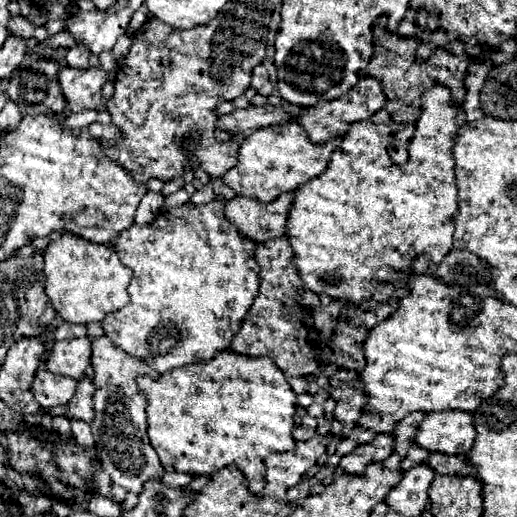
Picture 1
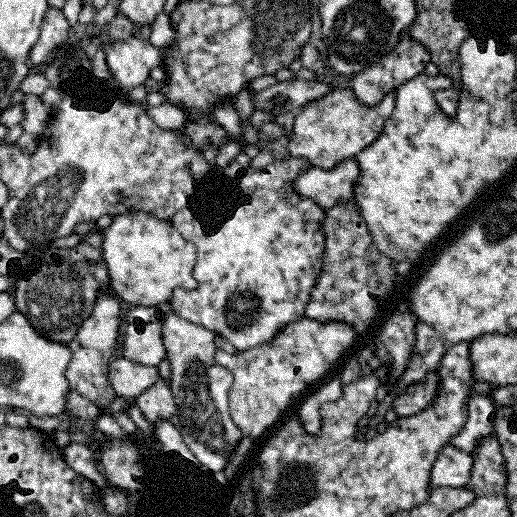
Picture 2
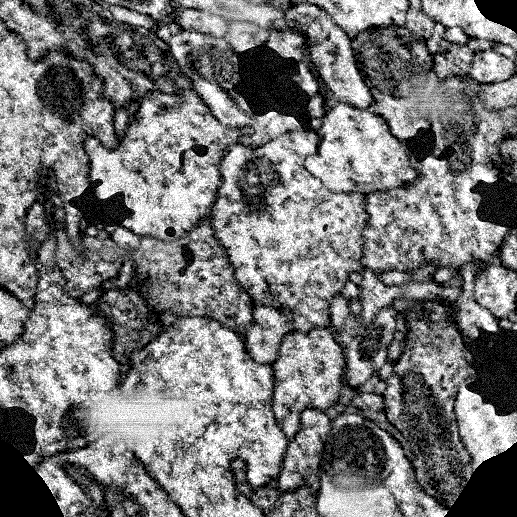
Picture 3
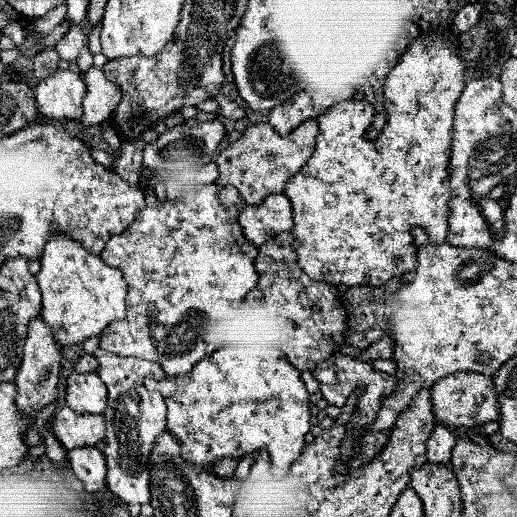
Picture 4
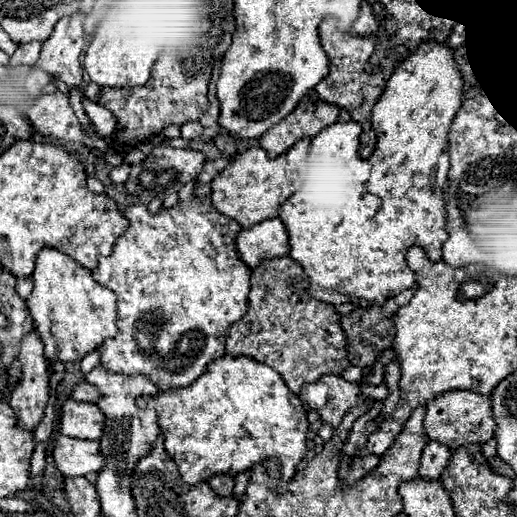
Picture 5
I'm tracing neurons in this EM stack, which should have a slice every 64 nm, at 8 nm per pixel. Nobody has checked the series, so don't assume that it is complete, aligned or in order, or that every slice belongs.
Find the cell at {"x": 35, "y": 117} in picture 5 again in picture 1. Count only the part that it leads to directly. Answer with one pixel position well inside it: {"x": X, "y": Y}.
{"x": 82, "y": 89}

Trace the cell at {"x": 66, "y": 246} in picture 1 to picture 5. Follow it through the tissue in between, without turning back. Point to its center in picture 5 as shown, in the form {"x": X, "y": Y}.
{"x": 73, "y": 315}

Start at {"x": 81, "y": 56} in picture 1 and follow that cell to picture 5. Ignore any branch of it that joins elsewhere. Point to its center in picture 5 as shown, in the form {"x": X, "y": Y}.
{"x": 37, "y": 80}

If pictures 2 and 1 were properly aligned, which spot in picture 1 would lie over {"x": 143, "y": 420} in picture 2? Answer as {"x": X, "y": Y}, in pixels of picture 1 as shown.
{"x": 65, "y": 433}

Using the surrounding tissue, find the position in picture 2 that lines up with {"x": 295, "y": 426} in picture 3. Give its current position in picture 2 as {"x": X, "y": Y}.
{"x": 383, "y": 94}

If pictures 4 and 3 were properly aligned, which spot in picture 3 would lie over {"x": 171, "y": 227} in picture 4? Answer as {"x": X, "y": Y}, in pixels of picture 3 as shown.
{"x": 332, "y": 269}

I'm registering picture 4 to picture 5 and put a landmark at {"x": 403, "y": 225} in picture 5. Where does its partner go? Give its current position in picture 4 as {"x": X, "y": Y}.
{"x": 413, "y": 200}

